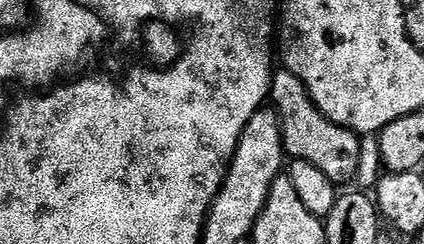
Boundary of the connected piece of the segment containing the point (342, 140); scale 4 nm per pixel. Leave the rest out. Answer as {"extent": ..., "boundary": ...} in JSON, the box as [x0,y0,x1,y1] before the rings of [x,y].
{"extent":[269,70,362,186],"boundary":[[[284,70],[274,71],[269,100],[281,119],[283,146],[290,161],[311,162],[311,166],[323,170],[323,174],[327,174],[327,178],[331,178],[331,182],[338,186],[344,186],[356,174],[357,167],[361,164],[362,137],[327,119],[309,97],[309,91],[303,86],[303,82],[295,78],[295,74]]]}

